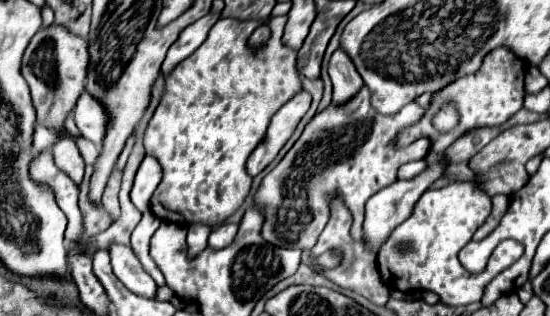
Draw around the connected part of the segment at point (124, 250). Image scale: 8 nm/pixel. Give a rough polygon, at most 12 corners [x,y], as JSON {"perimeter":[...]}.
{"perimeter":[[110,244],[116,278],[142,298],[156,296],[130,246]]}

